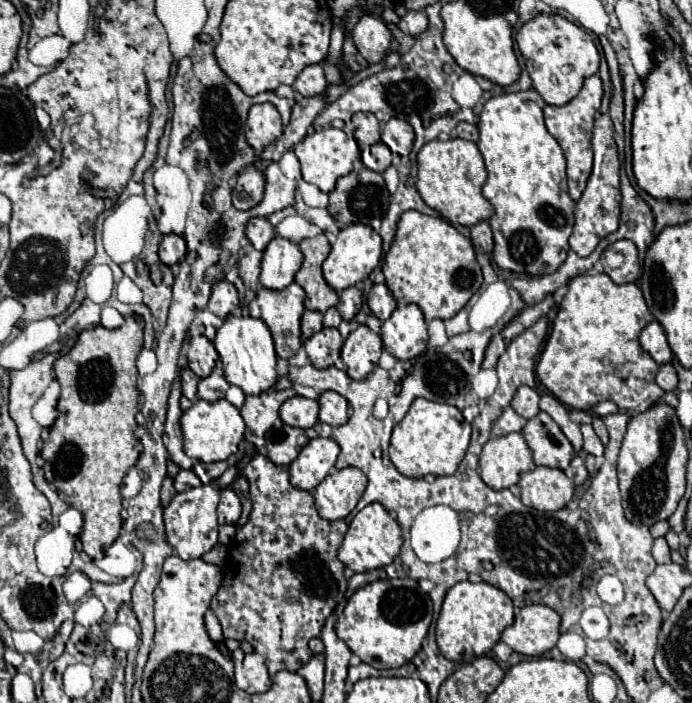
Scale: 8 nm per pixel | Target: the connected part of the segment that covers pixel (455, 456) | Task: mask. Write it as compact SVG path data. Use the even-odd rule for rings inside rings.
M416 398L400 424L392 430L390 460L396 470L410 478L424 478L426 474L444 476L454 474L470 444L470 424L456 406Z

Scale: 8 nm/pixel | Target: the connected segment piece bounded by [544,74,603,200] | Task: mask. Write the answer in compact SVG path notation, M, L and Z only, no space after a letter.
M598 74L584 80L580 94L564 106L544 106L544 120L548 132L558 140L564 156L566 156L566 174L568 174L568 190L574 200L582 196L586 182L592 172L592 126L594 116L600 110L600 100L603 97L603 84Z

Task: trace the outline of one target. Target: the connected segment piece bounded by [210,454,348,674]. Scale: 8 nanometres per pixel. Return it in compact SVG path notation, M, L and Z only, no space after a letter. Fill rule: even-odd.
M256 454L246 464L244 476L250 482L250 496L254 496L256 490L256 496L252 498L252 512L244 526L236 526L236 538L228 548L228 560L224 564L226 574L222 578L220 590L212 598L210 608L222 624L224 638L234 638L238 642L246 640L252 644L258 654L266 656L270 674L276 674L280 670L296 672L312 656L308 640L320 634L326 618L338 604L338 592L342 594L346 590L344 564L338 560L336 552L348 526L344 520L330 522L320 518L314 506L314 496L306 490L292 488L288 480L288 466L276 466L266 456ZM292 588L298 592L296 600L290 596Z

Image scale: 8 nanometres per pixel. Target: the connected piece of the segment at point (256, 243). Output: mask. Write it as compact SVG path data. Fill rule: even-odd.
M252 218L246 226L246 236L256 250L264 250L268 242L276 236L274 226L266 218Z

